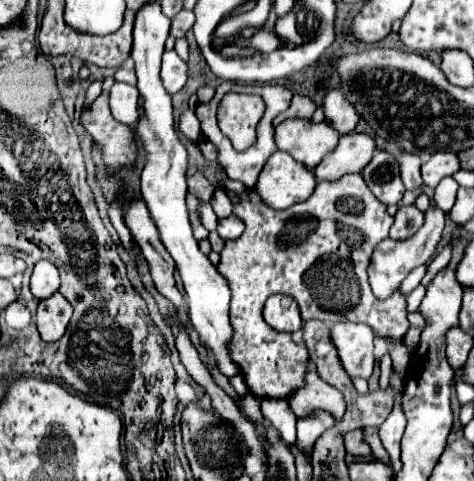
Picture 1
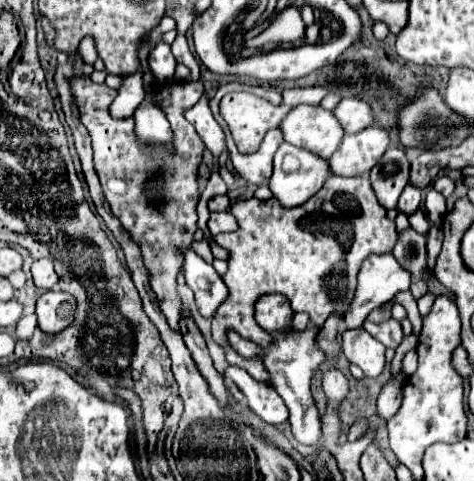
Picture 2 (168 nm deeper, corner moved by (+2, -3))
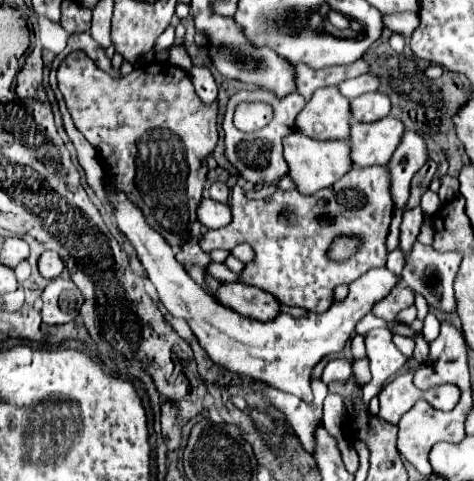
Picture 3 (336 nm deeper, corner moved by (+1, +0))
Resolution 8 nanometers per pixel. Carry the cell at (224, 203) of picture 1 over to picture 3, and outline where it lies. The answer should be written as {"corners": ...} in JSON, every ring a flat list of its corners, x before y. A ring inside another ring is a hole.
{"corners":[[214,181,214,183,210,185,208,193,210,193,212,199,216,199,216,201,220,201,220,203,226,203,230,191,228,191,228,185,226,185,226,183,222,183,222,181]]}

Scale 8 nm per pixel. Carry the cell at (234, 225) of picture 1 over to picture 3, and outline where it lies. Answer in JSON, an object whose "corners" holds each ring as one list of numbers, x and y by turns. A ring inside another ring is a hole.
{"corners":[[204,197,198,205,198,221,208,229,224,227,232,221,232,213,226,203,218,203,218,201,212,201,210,197]]}

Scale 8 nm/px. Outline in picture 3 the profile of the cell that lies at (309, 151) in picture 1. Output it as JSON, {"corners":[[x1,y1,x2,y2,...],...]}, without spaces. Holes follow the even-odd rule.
{"corners":[[336,85,320,87,296,117,296,127,318,139,346,139,350,135,350,99]]}

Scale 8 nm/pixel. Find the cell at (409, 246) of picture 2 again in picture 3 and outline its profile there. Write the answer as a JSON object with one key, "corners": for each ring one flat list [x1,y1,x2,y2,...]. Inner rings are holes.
{"corners":[[418,243,414,245,414,261,404,265,402,279,410,289,422,293,432,309,452,313,456,311,452,283,458,265,458,253,438,253,432,247]]}

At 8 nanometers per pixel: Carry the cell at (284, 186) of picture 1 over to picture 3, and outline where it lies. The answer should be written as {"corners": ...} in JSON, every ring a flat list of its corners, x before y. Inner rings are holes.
{"corners":[[300,131,290,133,284,139,284,159,290,167,290,177,296,183,296,189,302,195,312,195,320,189,326,189,330,185,334,185,338,179,342,179,350,167,350,141,348,139,336,139,336,141,320,141,320,139,312,139]]}

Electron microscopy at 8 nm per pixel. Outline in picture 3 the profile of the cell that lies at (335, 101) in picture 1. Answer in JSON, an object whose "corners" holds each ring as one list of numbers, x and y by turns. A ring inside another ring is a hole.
{"corners":[[366,93,350,101,352,117,362,123,372,123,390,113,390,99,384,93]]}

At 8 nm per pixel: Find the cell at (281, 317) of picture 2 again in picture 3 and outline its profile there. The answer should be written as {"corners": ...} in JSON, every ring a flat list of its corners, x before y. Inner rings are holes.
{"corners":[[210,275,204,277,204,285,214,293,218,303,222,303,246,317,266,321,266,319,274,317,274,313,280,311,280,303,276,301,276,297,270,297,270,293,266,293,264,289,258,289,254,285,238,283,238,281,220,283]]}

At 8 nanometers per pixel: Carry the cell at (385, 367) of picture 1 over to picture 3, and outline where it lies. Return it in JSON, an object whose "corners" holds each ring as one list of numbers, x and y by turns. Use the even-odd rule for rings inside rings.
{"corners":[[394,335,392,338,396,347,407,357,412,357,415,343,412,338]]}

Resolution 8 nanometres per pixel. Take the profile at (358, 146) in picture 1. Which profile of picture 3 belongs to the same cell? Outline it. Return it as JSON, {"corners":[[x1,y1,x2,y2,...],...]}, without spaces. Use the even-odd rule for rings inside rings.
{"corners":[[384,117,374,123,352,123,350,143,352,161,356,165,386,165,398,147,404,125,396,117]]}

